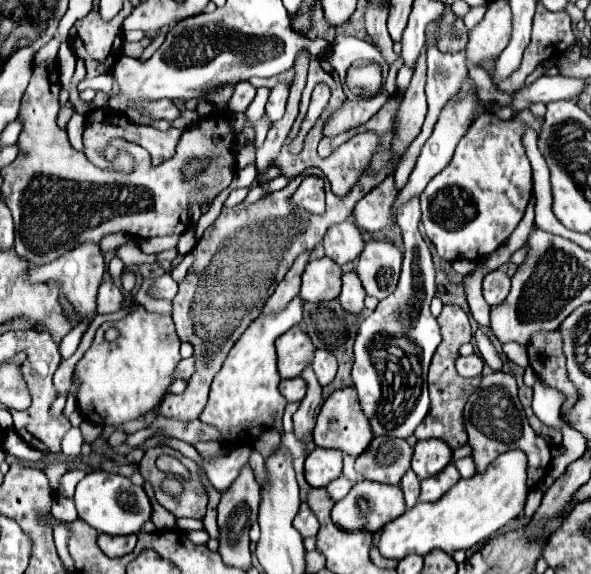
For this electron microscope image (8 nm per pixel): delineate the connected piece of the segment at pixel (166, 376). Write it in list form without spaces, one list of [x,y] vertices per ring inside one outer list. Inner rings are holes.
[[[135,306],[117,322],[101,324],[91,348],[75,366],[81,382],[77,402],[83,418],[93,424],[121,428],[123,422],[151,412],[163,400],[173,382],[175,366],[181,360],[179,344],[171,314],[149,312],[143,306]],[[109,328],[119,330],[119,338],[115,342],[105,340],[105,332]]]

